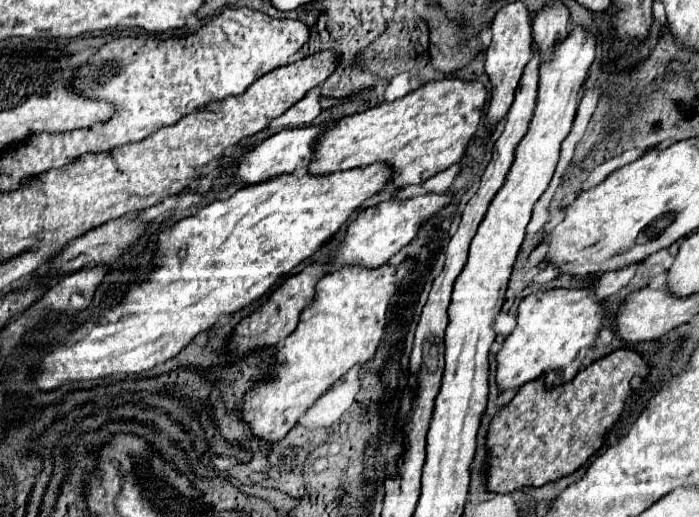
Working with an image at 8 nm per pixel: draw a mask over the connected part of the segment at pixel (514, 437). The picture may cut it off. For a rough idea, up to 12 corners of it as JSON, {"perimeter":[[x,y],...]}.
{"perimeter":[[618,349],[490,421],[486,489],[578,471],[646,377]]}

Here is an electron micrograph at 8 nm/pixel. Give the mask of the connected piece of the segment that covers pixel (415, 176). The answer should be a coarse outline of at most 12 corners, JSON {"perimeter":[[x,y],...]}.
{"perimeter":[[442,79],[342,117],[308,173],[376,161],[388,187],[458,163],[480,81]]}

